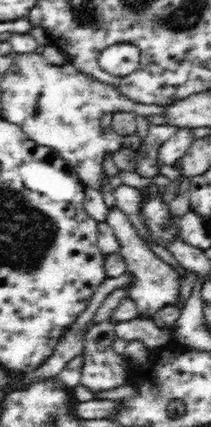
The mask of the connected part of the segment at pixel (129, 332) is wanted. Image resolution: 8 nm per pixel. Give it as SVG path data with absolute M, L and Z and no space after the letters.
M150 319L115 322L112 334L127 341L142 341L149 348L159 348L173 340L169 329L162 329Z

